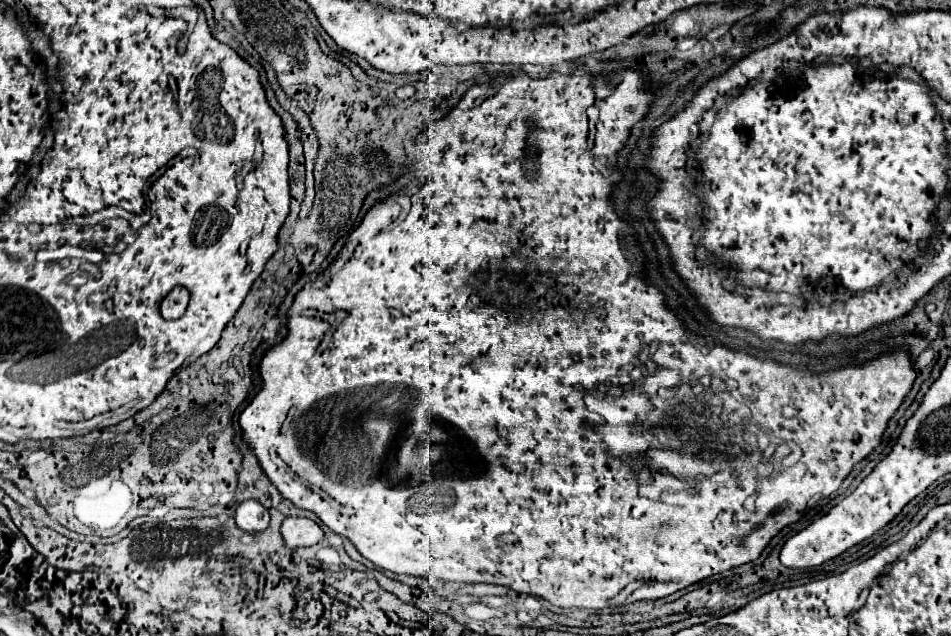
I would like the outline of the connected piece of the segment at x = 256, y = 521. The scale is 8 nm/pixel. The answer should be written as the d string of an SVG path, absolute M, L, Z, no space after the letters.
M244 501L238 505L234 521L236 527L246 533L260 533L268 527L270 515L258 501Z

